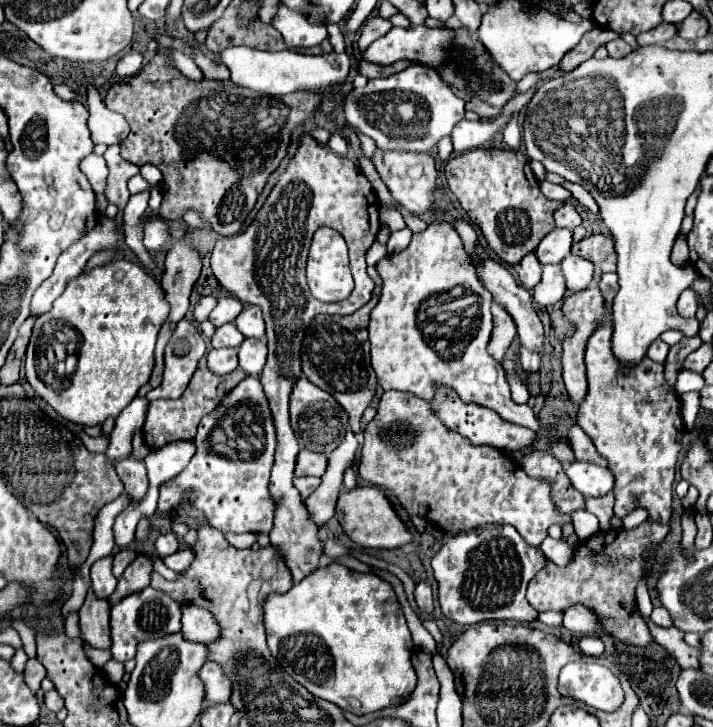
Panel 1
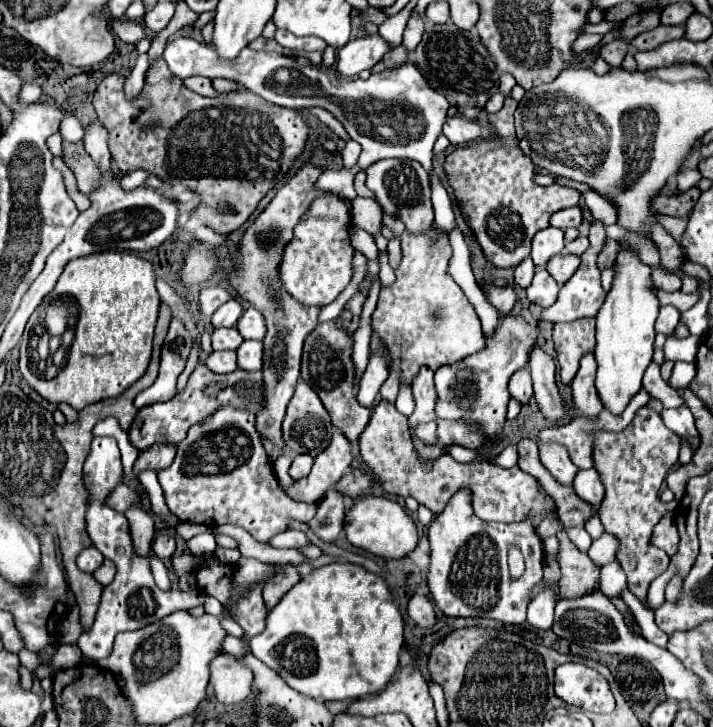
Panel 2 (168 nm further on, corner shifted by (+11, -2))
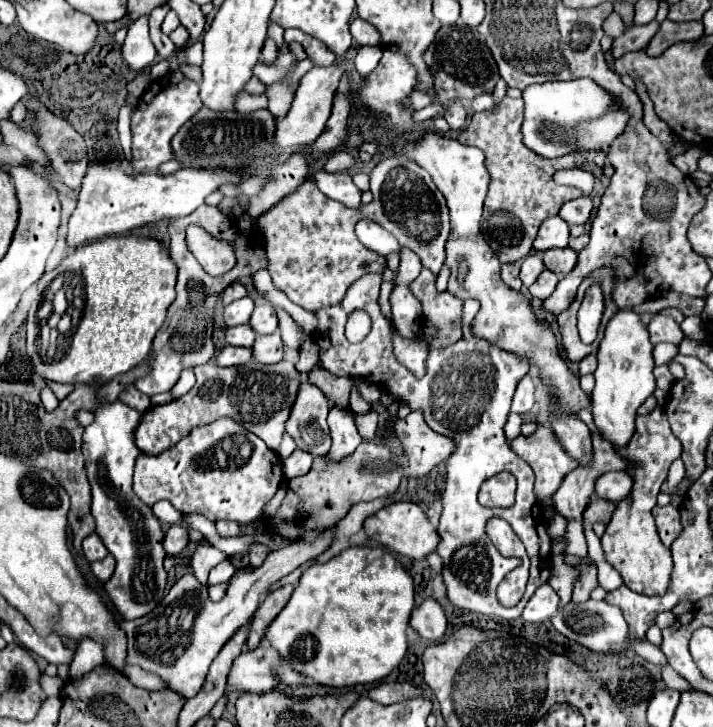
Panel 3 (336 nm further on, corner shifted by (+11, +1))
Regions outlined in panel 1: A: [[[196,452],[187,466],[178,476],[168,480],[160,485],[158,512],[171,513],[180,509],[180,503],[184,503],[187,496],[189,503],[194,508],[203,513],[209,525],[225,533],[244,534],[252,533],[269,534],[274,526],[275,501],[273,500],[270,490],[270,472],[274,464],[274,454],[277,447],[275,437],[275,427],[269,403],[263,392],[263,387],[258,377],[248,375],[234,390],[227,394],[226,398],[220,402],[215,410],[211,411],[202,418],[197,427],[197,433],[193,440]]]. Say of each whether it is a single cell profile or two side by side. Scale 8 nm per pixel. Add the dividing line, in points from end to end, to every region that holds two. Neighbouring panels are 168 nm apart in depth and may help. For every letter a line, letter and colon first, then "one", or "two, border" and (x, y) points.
A: one

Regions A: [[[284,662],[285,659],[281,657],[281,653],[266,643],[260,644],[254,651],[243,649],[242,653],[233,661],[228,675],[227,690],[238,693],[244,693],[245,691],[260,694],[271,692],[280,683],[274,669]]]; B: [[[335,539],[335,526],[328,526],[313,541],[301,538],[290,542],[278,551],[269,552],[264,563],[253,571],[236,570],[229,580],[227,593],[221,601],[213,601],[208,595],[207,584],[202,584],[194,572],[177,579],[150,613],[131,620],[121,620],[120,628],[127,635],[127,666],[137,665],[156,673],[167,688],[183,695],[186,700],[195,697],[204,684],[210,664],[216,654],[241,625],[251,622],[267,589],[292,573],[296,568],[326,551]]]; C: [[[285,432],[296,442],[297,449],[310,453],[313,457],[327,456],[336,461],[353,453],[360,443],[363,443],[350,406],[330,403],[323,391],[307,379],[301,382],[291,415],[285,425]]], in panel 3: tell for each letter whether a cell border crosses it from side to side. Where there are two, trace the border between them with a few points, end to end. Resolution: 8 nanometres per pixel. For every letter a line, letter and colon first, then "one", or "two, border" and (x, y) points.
A: one
B: one
C: two, border (330, 403), (328, 405), (326, 422), (331, 436), (331, 445), (327, 456)

